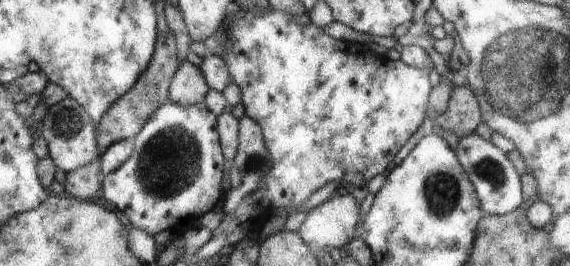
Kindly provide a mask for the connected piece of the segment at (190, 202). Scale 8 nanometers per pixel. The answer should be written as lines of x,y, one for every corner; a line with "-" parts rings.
177,103
161,106
156,117
133,138
132,155
116,170
102,178
100,199
105,200
133,224
147,234
165,234
170,230
181,237
192,228
214,231
223,218
223,155
219,146
219,117
205,106
181,106

